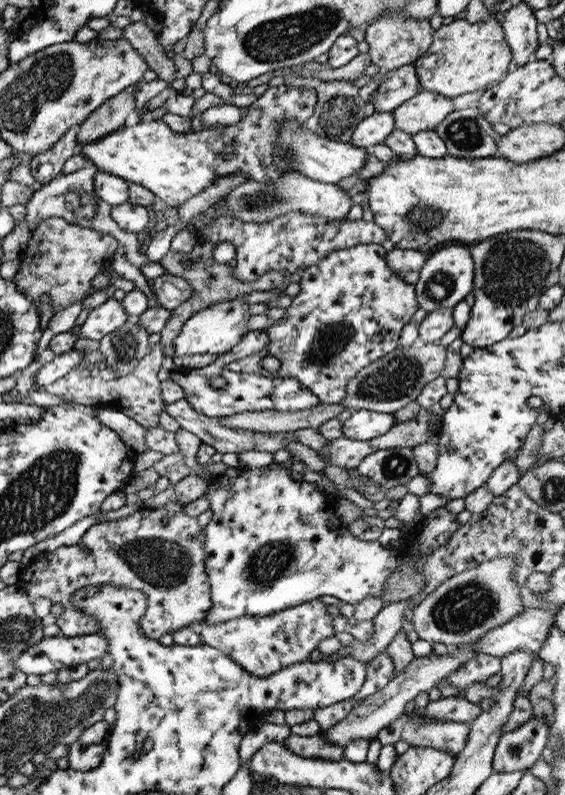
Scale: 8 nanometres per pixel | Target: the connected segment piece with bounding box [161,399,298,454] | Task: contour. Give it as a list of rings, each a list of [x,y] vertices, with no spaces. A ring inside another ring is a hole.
[[[183,399],[171,404],[164,403],[161,409],[171,416],[180,428],[187,430],[187,432],[191,432],[191,434],[195,434],[201,443],[212,446],[215,452],[219,452],[219,454],[229,454],[229,452],[238,453],[246,450],[274,453],[278,449],[284,449],[284,446],[289,441],[298,442],[298,440],[294,438],[292,432],[283,432],[277,435],[277,433],[255,433],[253,431],[244,431],[243,429],[227,428],[227,426],[221,425],[217,419],[197,414]]]

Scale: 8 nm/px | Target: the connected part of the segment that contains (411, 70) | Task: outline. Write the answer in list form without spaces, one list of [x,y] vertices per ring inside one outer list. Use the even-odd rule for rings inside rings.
[[[405,65],[383,72],[385,76],[369,96],[375,113],[392,111],[421,92],[416,70],[414,65]]]

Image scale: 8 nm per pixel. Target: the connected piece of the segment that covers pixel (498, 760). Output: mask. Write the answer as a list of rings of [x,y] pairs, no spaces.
[[[532,716],[519,728],[503,733],[493,751],[492,773],[531,769],[546,746],[547,716]]]

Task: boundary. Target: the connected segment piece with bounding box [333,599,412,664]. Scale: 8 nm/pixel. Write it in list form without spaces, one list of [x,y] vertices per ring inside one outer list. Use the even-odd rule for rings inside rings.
[[[405,599],[389,603],[389,606],[382,606],[373,619],[373,633],[364,642],[353,639],[347,632],[334,633],[333,637],[337,638],[340,644],[344,645],[349,642],[351,650],[345,656],[353,657],[367,664],[380,652],[383,652],[392,638],[401,631],[405,609],[409,607],[411,601],[411,599]]]

